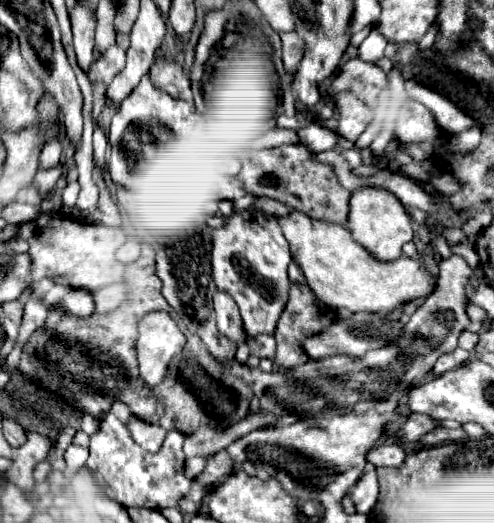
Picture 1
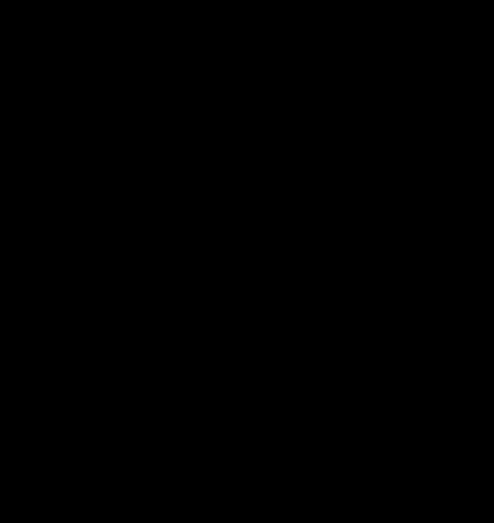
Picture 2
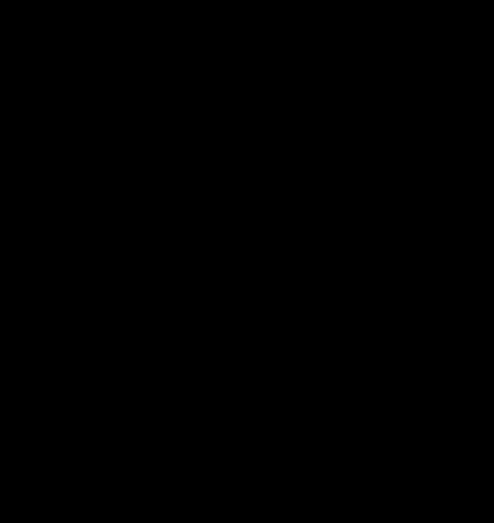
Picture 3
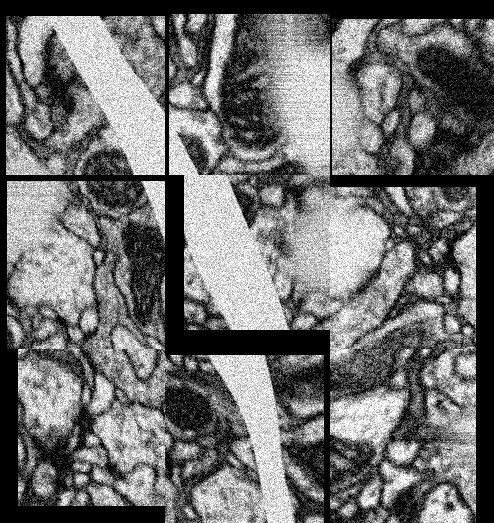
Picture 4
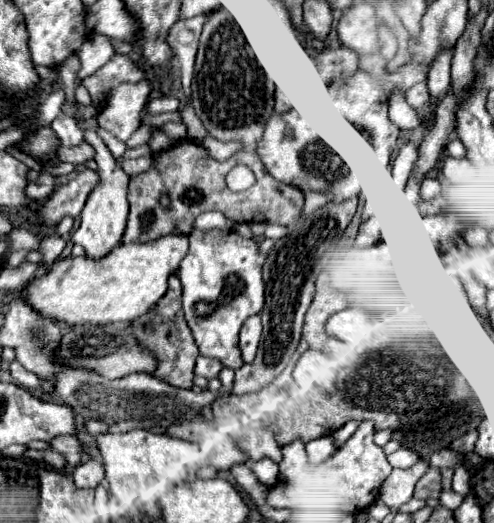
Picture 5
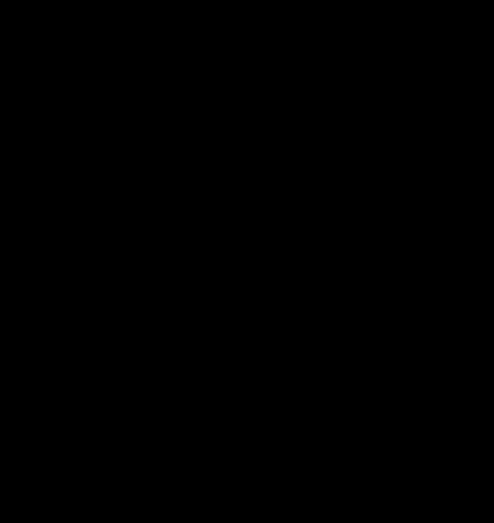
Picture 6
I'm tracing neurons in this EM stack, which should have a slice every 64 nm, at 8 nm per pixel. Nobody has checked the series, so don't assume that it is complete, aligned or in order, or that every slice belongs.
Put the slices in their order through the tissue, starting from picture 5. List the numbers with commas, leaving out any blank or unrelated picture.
5, 1, 4

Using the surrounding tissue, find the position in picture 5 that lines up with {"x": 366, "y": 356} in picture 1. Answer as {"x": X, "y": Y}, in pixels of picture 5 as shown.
{"x": 105, "y": 369}

